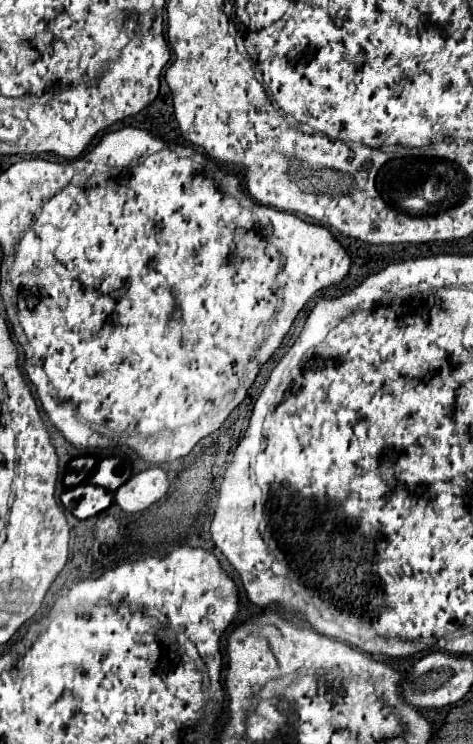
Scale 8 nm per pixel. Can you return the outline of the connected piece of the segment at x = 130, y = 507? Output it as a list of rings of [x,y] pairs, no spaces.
[[[151,467],[133,475],[125,485],[121,485],[115,491],[115,503],[125,513],[137,513],[165,497],[167,489],[169,481],[165,471],[159,467]]]

